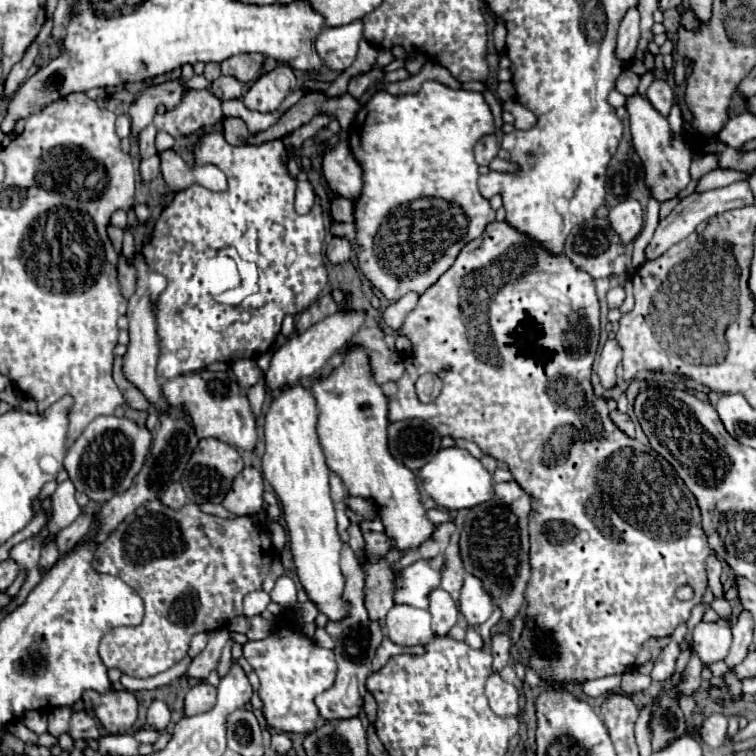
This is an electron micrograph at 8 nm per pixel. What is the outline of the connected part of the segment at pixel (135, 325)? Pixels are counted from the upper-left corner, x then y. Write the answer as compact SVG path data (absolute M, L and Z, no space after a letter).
M142 253L134 255L134 269L136 269L136 293L128 299L130 345L128 345L128 353L124 357L124 375L148 397L148 401L156 403L160 397L160 383L158 383L158 375L156 375L156 363L158 363L158 355L160 355L160 345L158 345L160 339L158 339L158 331L156 331L156 301L158 301L158 295L166 289L166 281L164 281L164 277L160 277L158 273L148 269Z

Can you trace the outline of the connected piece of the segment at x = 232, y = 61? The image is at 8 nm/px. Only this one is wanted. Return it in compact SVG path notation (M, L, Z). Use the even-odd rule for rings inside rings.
M244 53L244 55L234 55L222 61L222 73L232 75L238 81L246 83L250 79L256 79L260 69L262 69L264 57L260 53Z

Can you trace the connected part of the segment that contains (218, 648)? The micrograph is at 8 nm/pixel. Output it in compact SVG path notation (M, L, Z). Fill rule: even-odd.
M220 627L220 629L212 631L212 633L210 633L210 639L208 639L206 649L204 649L198 657L194 657L194 659L192 659L192 663L190 663L190 667L188 667L190 671L188 671L186 675L196 677L196 679L206 679L206 677L210 675L210 671L212 671L212 669L216 669L218 659L220 659L220 653L222 653L222 647L226 645L226 641L228 641L228 639L230 639L228 629Z

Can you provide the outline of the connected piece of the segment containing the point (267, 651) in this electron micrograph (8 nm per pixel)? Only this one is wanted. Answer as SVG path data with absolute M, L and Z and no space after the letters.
M288 625L288 627L272 631L264 639L246 641L242 645L242 655L246 657L246 661L252 665L252 669L256 671L256 675L260 679L260 697L264 701L262 713L264 713L268 725L276 731L286 731L286 733L288 731L310 733L312 729L316 729L316 721L318 721L320 713L318 713L318 707L314 705L314 697L334 685L334 679L336 679L334 653L328 651L328 649L318 647L312 639L306 639L304 635L300 635L294 625Z

